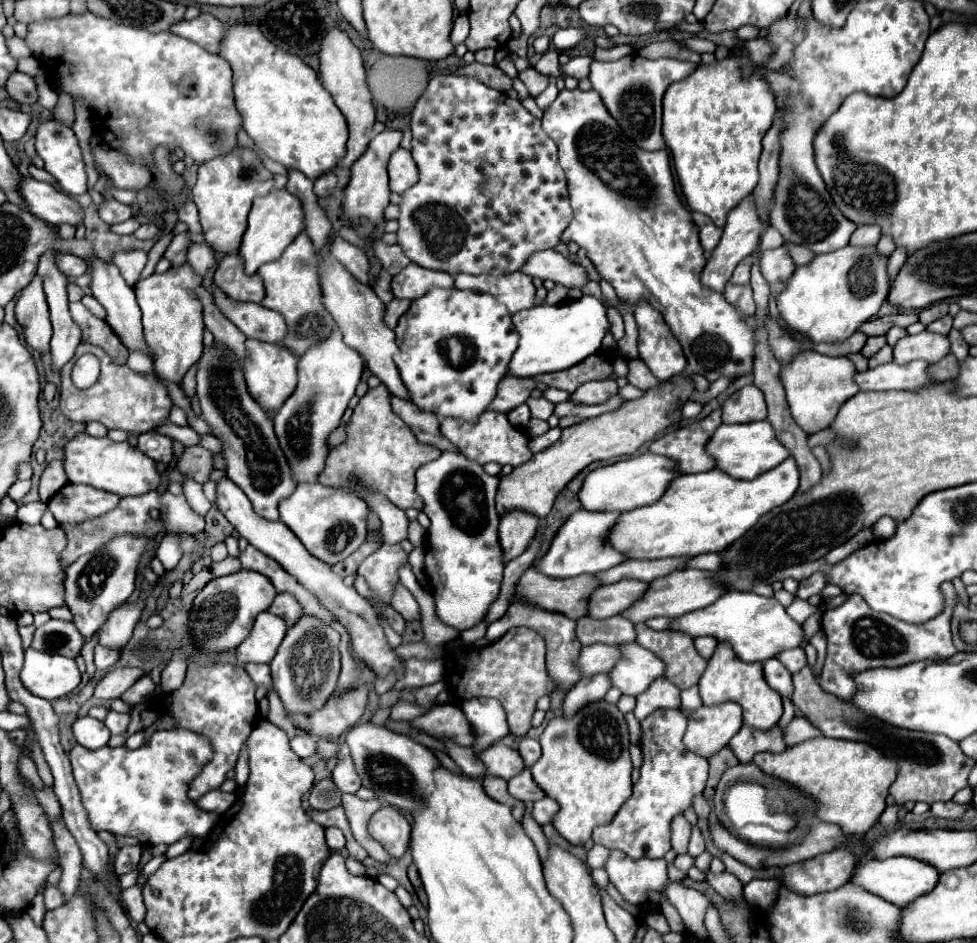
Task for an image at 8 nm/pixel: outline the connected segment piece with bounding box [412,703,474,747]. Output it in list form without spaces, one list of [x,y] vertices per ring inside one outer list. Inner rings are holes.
[[[452,703],[436,705],[426,715],[414,719],[412,725],[416,729],[426,731],[432,737],[446,737],[464,747],[474,745],[474,733],[472,733],[472,727],[468,725],[468,719],[464,717],[462,709]]]

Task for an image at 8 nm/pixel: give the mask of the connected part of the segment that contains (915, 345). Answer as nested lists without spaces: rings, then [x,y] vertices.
[[[922,331],[918,335],[906,335],[894,345],[894,361],[900,365],[916,359],[938,363],[948,353],[950,353],[950,341],[944,335],[930,331]]]

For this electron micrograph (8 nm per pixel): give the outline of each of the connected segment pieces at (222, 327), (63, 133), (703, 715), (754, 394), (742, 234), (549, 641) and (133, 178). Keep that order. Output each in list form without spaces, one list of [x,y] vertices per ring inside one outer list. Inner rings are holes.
[[[200,285],[194,289],[194,295],[200,299],[202,307],[204,307],[204,325],[214,333],[214,339],[222,345],[226,345],[242,363],[246,349],[244,349],[244,333],[240,333],[240,329],[236,329],[236,325],[232,325],[232,321],[228,321],[220,309],[216,309],[212,295]]]
[[[58,121],[42,123],[38,133],[36,133],[36,151],[44,161],[44,169],[50,175],[54,175],[54,179],[60,183],[60,187],[66,195],[86,193],[86,189],[88,189],[86,181],[88,179],[86,179],[86,169],[84,169],[84,161],[82,161],[82,151],[80,151],[78,139],[70,127],[60,125]]]
[[[728,701],[714,707],[700,707],[688,715],[688,729],[684,745],[688,751],[710,759],[712,753],[726,747],[728,741],[740,731],[742,713],[740,705]]]
[[[746,385],[740,391],[732,393],[722,405],[722,421],[724,423],[752,423],[766,419],[766,401],[764,393],[754,387]]]
[[[750,195],[750,197],[746,197],[736,209],[732,209],[732,211],[728,213],[728,221],[726,221],[722,239],[720,239],[718,247],[712,251],[710,259],[706,261],[706,265],[704,265],[704,269],[702,269],[700,281],[702,281],[702,285],[704,285],[706,289],[712,289],[712,291],[722,293],[722,291],[724,291],[724,285],[728,283],[728,279],[730,279],[732,271],[736,269],[736,265],[756,249],[756,245],[758,245],[758,241],[760,241],[760,237],[762,237],[762,233],[768,229],[768,223],[764,223],[764,219],[758,217],[756,207],[752,205],[752,201],[754,201],[754,197]]]
[[[514,601],[506,615],[502,619],[498,619],[496,623],[492,623],[486,631],[486,637],[490,641],[496,641],[498,637],[502,637],[508,629],[512,627],[528,627],[528,629],[534,629],[538,631],[544,639],[546,639],[546,665],[548,665],[548,673],[550,677],[558,683],[558,689],[570,689],[574,687],[574,683],[578,683],[580,679],[580,673],[574,665],[574,659],[578,657],[578,651],[580,651],[580,641],[576,637],[576,621],[570,619],[570,617],[564,617],[562,613],[552,613],[552,611],[546,611],[546,609],[540,609],[540,607],[534,607],[534,605],[528,605],[526,601]]]
[[[94,149],[94,159],[98,169],[106,173],[118,189],[142,189],[152,181],[152,175],[140,163],[130,163],[126,157],[114,149]]]

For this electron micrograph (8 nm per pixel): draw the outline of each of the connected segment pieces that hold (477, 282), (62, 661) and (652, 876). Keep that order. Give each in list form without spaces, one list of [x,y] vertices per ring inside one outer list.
[[[460,273],[454,277],[454,287],[490,293],[500,303],[504,303],[512,315],[534,305],[544,305],[544,301],[536,299],[536,287],[532,283],[532,277],[526,273],[510,273],[504,277]]]
[[[26,649],[26,661],[20,675],[24,687],[42,699],[60,699],[58,695],[72,693],[80,683],[80,671],[70,657],[48,655],[36,649]]]
[[[610,851],[606,873],[620,895],[630,903],[644,907],[650,891],[664,891],[668,885],[668,865],[664,859],[630,859],[620,851]]]

